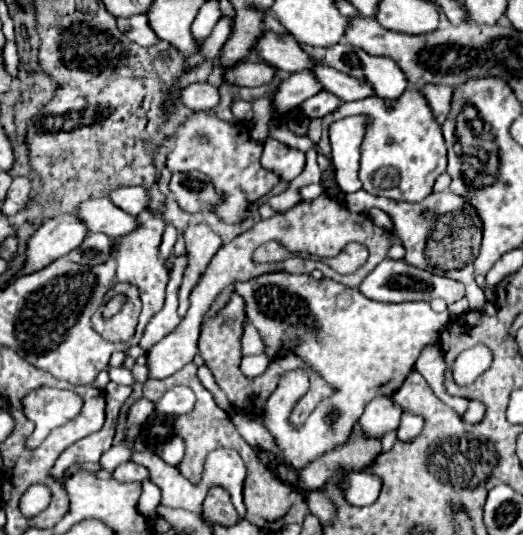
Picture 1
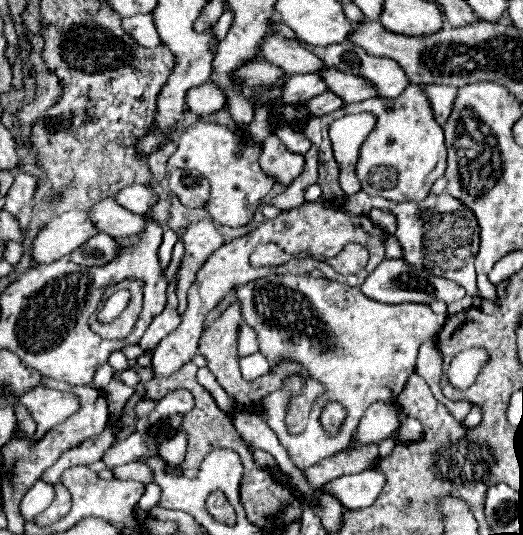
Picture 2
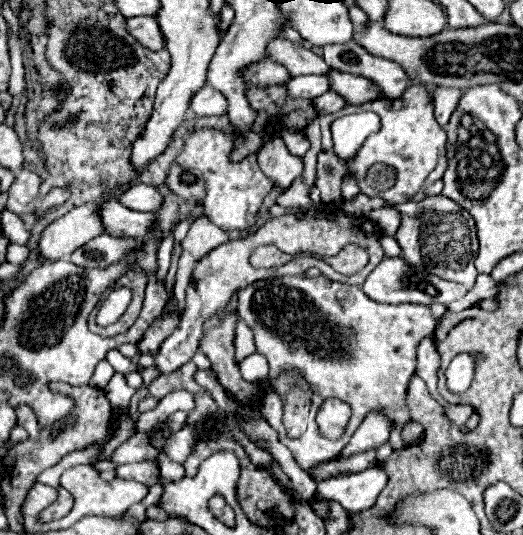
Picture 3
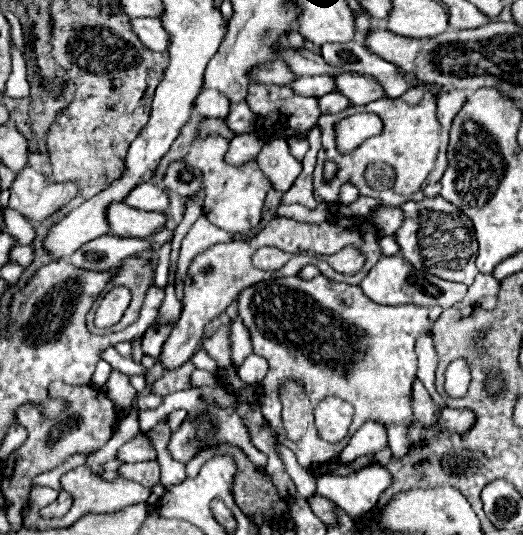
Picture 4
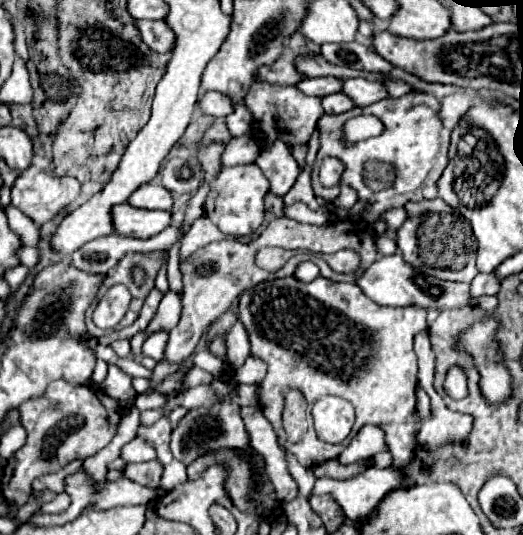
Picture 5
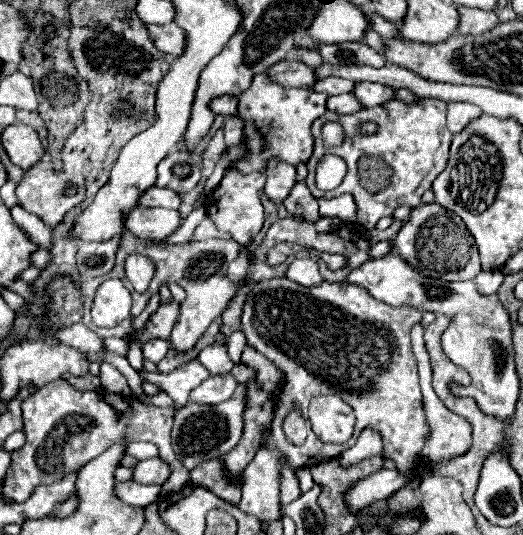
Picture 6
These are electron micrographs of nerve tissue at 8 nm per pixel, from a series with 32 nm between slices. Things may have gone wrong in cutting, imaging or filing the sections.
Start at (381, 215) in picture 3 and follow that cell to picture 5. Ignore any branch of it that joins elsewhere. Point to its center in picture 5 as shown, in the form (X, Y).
(395, 219)

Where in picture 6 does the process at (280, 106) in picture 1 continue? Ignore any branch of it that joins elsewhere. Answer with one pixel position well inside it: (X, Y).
(329, 86)

